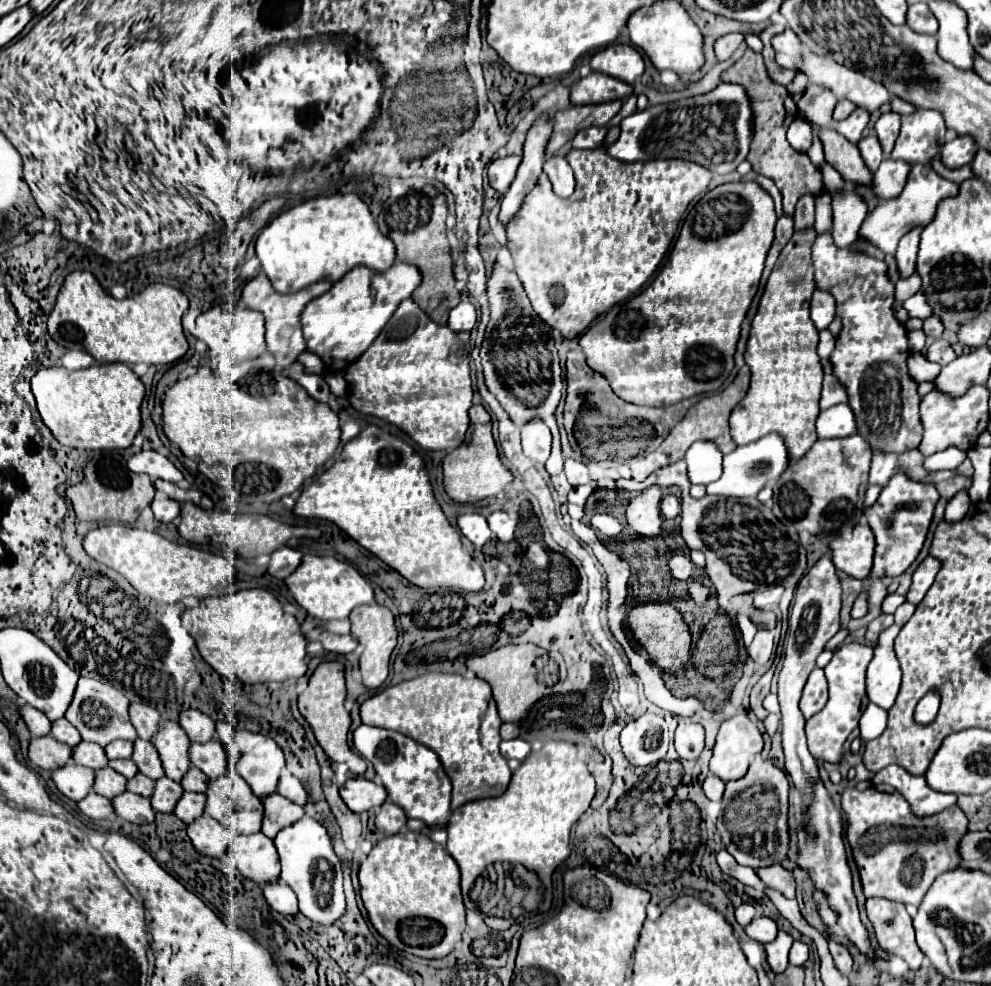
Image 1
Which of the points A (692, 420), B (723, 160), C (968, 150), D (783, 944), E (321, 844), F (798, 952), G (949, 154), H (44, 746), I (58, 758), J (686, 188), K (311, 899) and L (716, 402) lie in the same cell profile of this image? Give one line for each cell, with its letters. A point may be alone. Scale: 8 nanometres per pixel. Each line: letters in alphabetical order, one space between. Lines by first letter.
A L
B
C G
D
E K
F
H I
J

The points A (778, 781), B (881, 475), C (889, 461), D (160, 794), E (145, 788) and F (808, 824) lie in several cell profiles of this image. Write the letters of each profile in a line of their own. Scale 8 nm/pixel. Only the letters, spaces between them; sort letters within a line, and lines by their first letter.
A
B C
D
E
F

